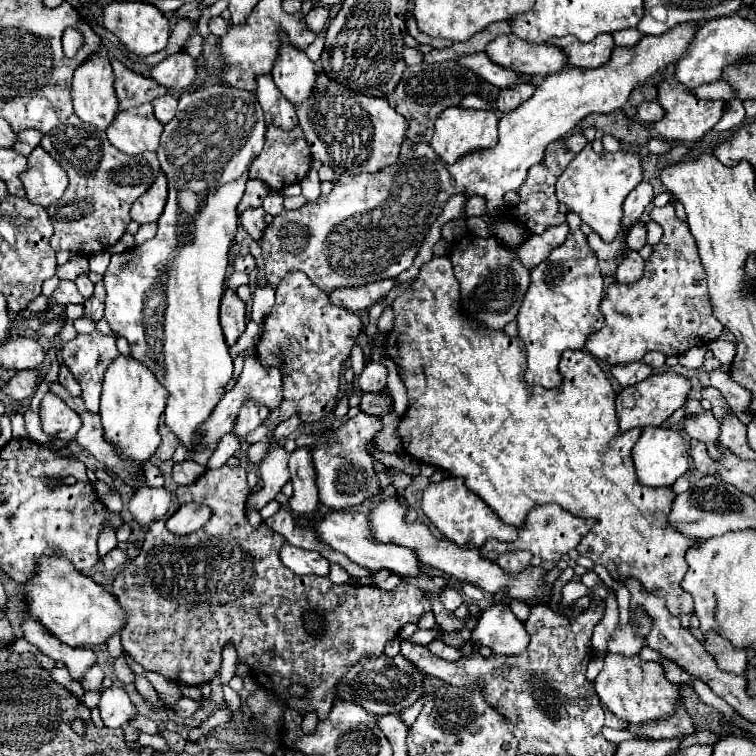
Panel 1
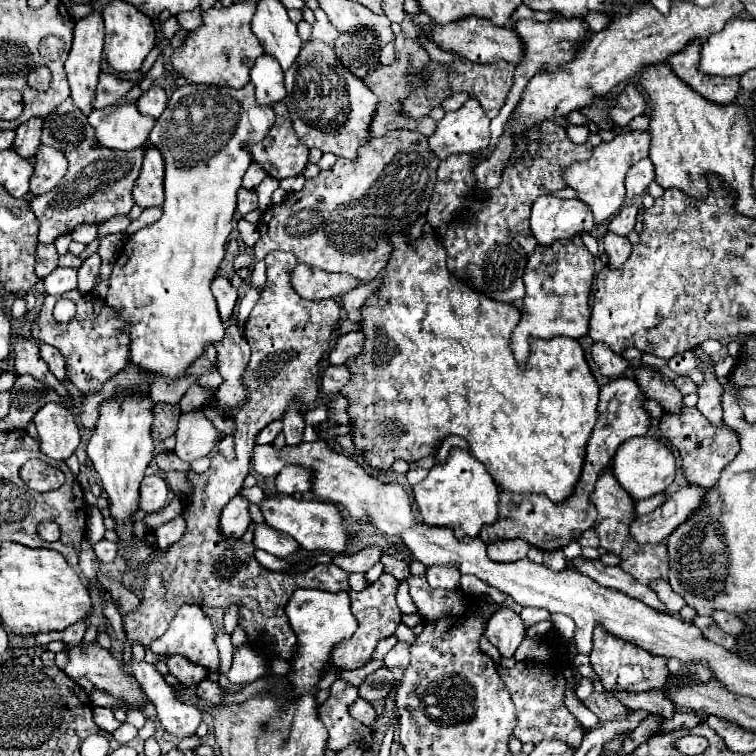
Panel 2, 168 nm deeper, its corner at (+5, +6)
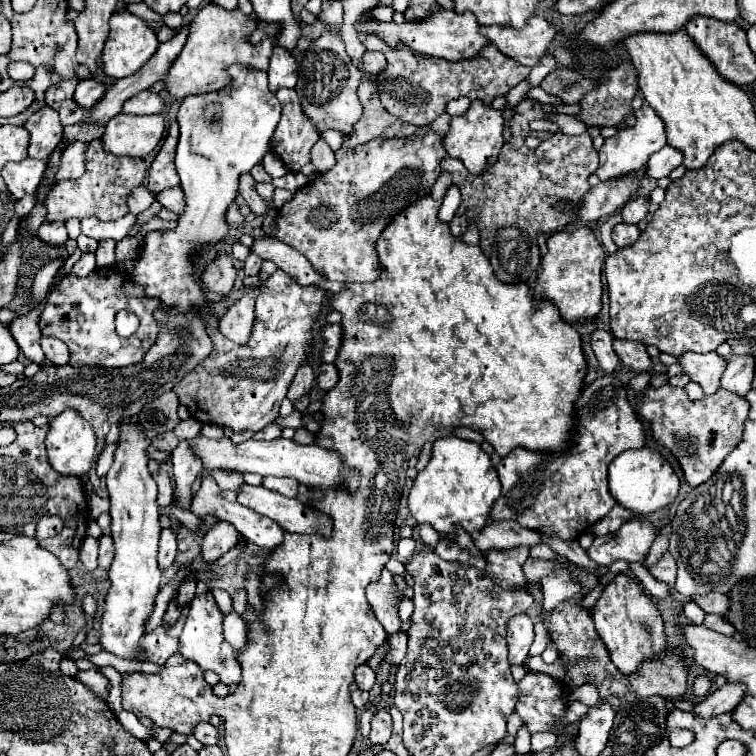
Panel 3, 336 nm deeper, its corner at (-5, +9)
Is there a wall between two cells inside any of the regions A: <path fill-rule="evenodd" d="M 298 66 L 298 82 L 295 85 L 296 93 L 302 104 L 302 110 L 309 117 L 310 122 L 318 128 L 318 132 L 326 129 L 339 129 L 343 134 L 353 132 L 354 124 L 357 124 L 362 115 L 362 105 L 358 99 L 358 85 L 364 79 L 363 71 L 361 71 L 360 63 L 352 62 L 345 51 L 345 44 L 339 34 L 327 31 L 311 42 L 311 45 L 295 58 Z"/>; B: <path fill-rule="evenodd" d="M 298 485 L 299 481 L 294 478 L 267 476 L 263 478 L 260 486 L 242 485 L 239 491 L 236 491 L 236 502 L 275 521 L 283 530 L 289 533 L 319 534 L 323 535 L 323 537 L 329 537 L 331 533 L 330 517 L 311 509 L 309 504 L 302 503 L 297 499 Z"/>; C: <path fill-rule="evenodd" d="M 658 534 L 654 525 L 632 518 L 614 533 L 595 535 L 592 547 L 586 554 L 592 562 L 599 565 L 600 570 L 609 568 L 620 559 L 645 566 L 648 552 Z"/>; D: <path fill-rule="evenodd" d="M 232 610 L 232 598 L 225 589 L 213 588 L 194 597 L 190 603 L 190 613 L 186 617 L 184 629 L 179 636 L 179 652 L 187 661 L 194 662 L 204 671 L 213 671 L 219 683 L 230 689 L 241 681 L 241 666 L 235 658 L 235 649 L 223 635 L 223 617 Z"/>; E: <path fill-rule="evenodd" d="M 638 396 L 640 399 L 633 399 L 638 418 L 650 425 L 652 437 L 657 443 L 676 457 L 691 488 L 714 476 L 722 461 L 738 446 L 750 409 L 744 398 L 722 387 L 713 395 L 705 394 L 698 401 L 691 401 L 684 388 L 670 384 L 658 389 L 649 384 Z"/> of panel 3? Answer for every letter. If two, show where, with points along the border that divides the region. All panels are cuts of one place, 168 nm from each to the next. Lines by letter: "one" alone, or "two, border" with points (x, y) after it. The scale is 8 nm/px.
A: one
B: two, border (261, 485), (283, 496), (295, 498)
C: one
D: two, border (210, 589), (211, 595), (225, 613)
E: one

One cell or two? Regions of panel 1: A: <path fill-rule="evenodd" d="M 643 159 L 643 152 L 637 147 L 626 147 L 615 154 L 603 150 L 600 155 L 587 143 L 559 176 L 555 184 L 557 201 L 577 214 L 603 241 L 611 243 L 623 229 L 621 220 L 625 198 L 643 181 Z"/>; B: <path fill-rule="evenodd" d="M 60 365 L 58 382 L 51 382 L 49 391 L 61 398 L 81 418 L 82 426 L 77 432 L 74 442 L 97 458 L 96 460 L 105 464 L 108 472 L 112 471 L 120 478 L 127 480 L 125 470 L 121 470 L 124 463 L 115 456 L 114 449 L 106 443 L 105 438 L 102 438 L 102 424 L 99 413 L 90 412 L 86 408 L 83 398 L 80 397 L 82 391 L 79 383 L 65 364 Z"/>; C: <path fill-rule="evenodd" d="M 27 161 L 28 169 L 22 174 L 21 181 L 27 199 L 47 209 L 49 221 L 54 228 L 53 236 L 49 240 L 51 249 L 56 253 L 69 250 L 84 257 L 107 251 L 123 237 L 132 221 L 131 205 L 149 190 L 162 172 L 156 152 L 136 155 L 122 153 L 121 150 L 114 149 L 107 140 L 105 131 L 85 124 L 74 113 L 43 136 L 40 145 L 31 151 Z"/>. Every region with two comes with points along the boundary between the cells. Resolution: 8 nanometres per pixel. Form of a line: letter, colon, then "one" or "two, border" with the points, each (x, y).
A: one
B: two, border (58, 380), (72, 395), (79, 397)
C: two, border (40, 144), (64, 169), (67, 177), (67, 186), (62, 194), (45, 208)

